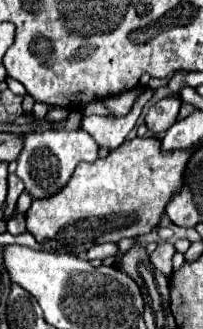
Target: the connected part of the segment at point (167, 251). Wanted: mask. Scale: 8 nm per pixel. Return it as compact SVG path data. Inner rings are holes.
M165 241L165 243L159 243L157 245L157 249L150 254L149 260L156 269L159 269L159 271L169 277L171 271L173 271L171 269L171 257L173 257L173 253L175 253L173 245Z

